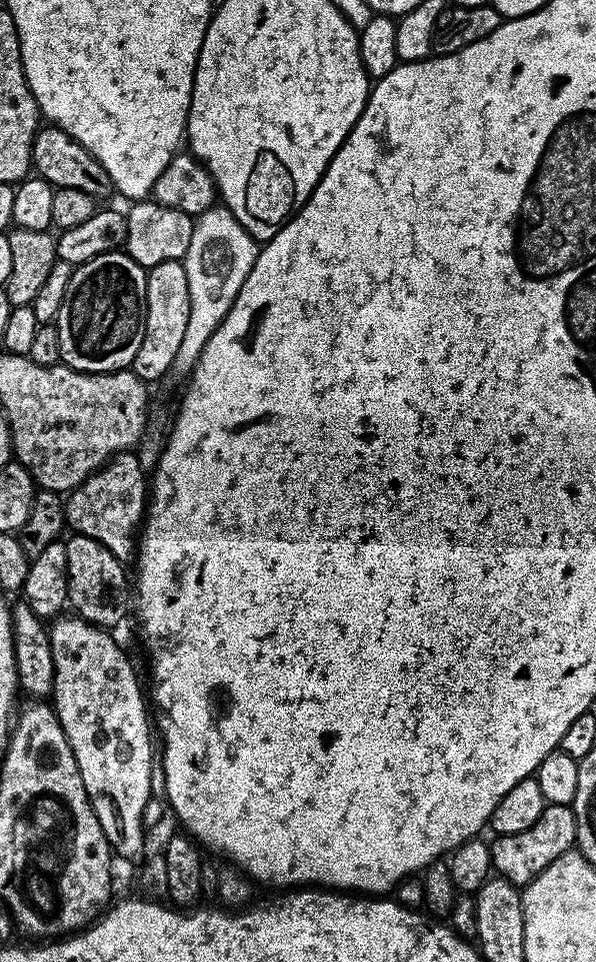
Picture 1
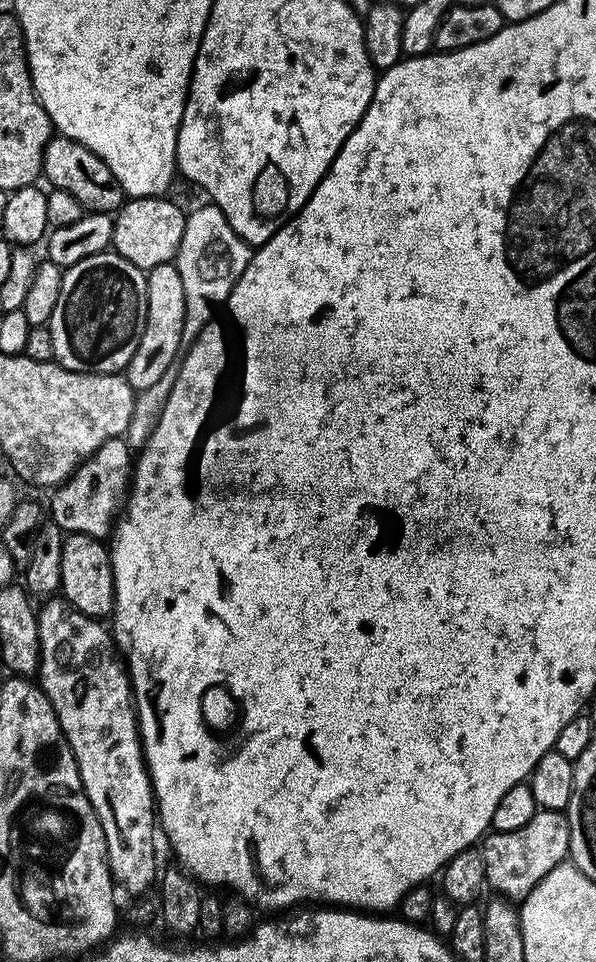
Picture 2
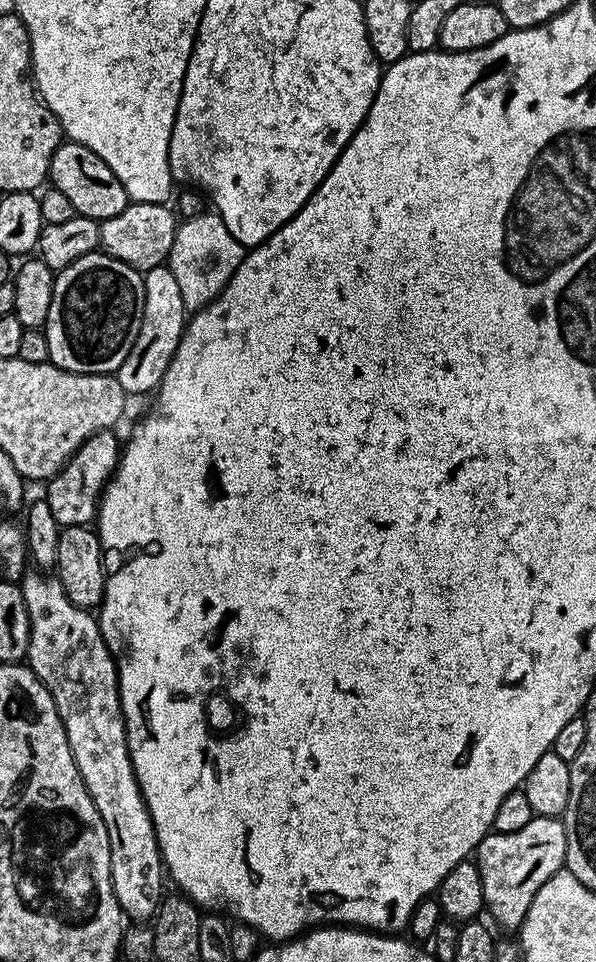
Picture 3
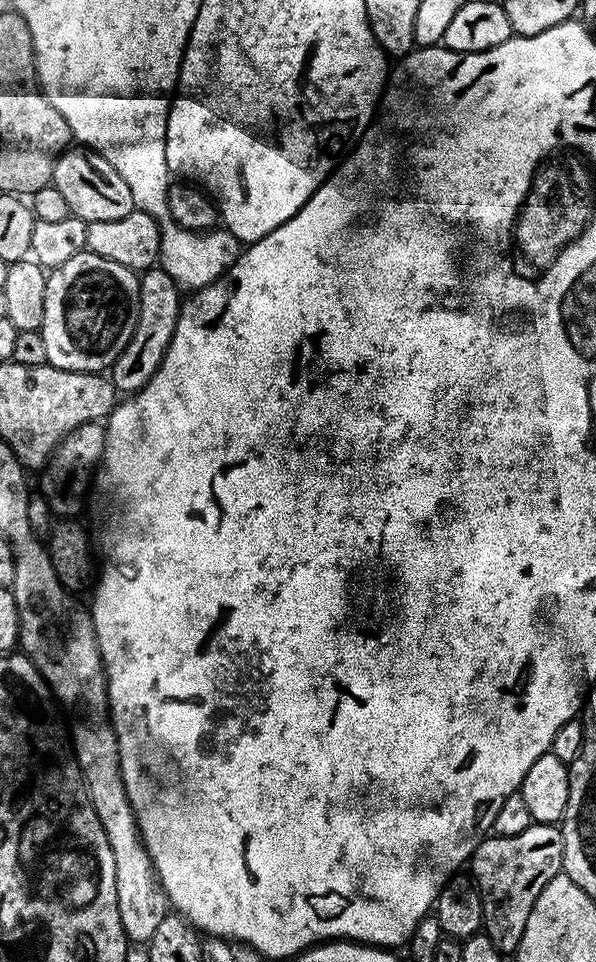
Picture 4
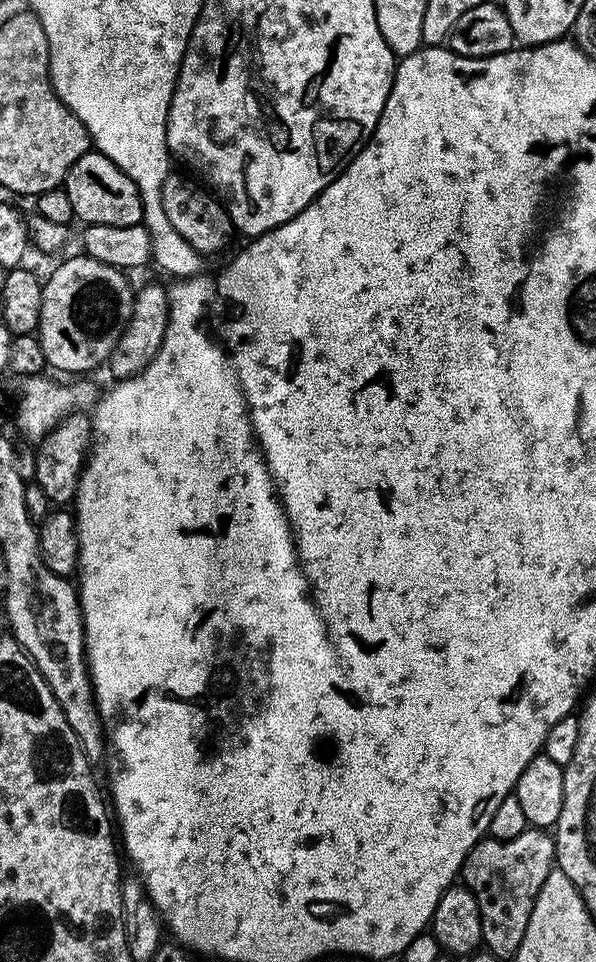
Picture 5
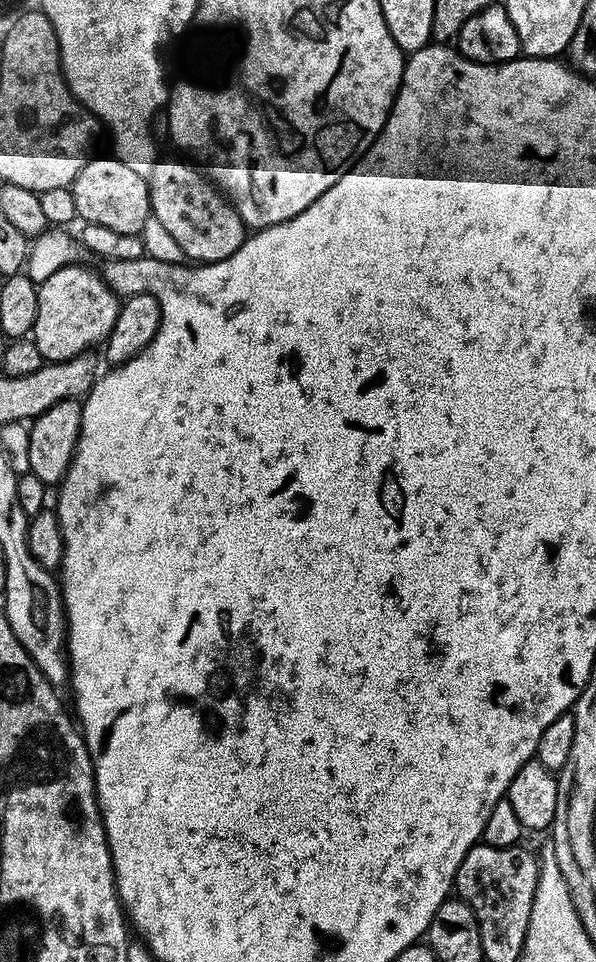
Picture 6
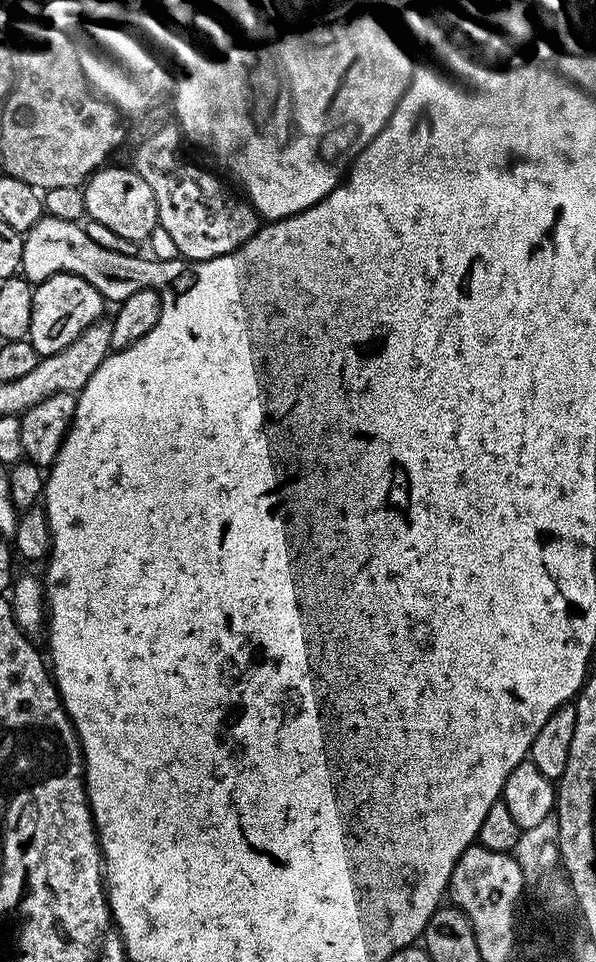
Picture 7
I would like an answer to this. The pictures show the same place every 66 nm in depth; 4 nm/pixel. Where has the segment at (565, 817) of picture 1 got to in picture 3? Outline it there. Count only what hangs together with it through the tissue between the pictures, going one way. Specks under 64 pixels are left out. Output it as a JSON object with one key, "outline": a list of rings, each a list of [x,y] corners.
{"outline":[[[533,815],[522,830],[489,831],[477,846],[474,859],[482,878],[484,906],[487,915],[492,915],[491,923],[497,929],[505,928],[508,931],[505,933],[519,933],[534,902],[534,894],[538,894],[549,878],[565,867],[565,858],[566,830],[563,819],[555,816]]]}

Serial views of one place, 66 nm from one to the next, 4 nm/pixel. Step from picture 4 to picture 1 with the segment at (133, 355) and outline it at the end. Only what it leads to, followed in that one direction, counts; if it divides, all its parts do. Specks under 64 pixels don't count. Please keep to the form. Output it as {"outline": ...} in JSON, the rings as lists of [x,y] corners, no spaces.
{"outline":[[[179,260],[158,262],[158,266],[147,269],[147,273],[144,337],[142,346],[138,346],[138,354],[134,354],[134,362],[130,370],[139,380],[160,382],[172,367],[174,354],[178,353],[186,322],[189,321],[189,283],[186,282],[183,263]]]}

